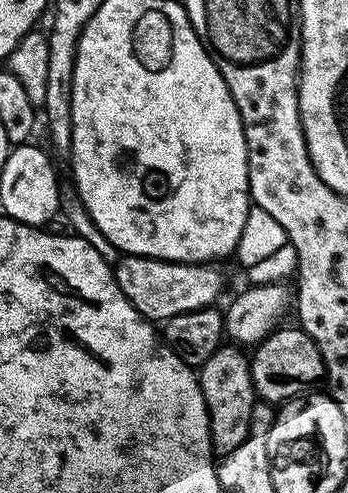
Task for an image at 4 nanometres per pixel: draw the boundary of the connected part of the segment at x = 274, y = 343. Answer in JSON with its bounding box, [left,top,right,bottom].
[250,325,325,405]

